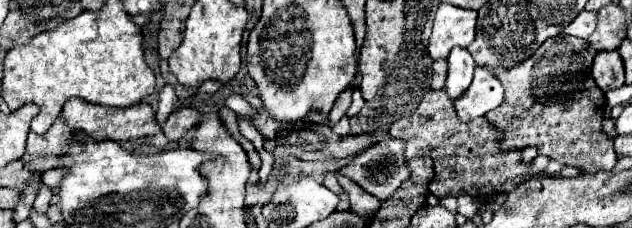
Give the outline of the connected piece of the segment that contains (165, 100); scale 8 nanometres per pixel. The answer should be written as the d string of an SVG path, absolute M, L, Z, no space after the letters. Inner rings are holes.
M165 84L159 95L159 106L155 115L157 122L162 125L178 104L173 86Z

